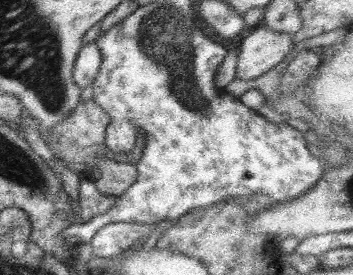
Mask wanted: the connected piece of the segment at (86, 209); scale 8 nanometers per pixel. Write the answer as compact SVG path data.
M82 178L78 189L79 193L79 217L77 223L83 223L96 215L110 210L110 206L116 202L117 197L102 196L95 189L95 183L92 179Z

